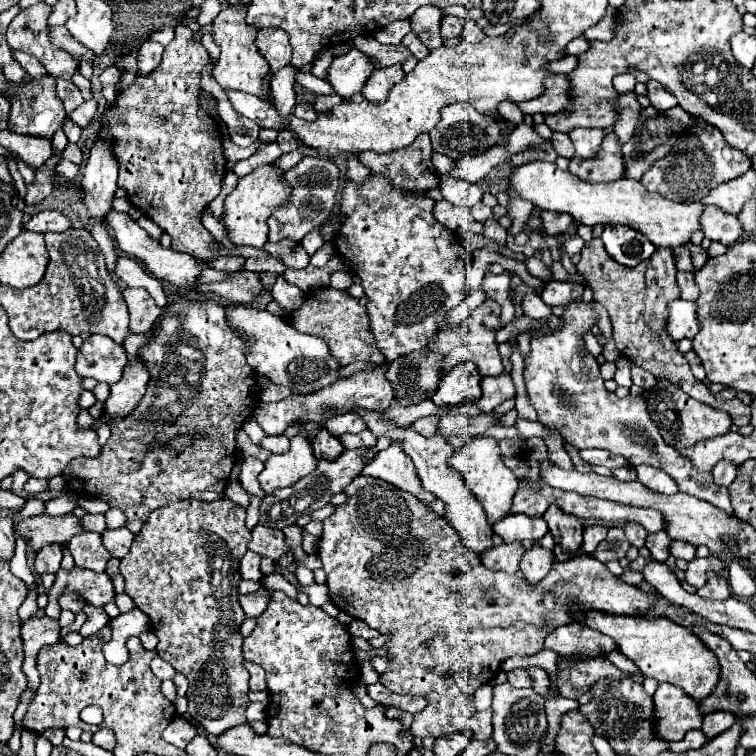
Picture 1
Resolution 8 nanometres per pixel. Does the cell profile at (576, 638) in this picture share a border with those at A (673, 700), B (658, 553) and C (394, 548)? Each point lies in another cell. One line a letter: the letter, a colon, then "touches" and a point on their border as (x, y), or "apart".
A: apart
B: apart
C: touches (556, 628)

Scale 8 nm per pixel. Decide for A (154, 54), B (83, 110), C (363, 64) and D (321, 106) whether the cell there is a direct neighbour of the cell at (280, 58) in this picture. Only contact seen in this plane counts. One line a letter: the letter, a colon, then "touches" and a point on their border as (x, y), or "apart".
A: apart
B: apart
C: apart
D: apart

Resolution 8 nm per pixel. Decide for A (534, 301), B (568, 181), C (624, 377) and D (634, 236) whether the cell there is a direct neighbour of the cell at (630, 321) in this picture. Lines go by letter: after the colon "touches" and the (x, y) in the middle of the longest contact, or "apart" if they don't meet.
A: apart
B: touches (665, 247)
C: touches (628, 359)
D: touches (619, 262)

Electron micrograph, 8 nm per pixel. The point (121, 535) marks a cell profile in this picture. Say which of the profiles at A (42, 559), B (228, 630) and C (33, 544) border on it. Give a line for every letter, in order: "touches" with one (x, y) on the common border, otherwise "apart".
A: apart
B: touches (129, 549)
C: apart

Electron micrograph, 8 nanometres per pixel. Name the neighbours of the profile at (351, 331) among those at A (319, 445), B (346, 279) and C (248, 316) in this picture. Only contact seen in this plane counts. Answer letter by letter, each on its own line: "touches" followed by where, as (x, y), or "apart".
A: apart
B: touches (336, 288)
C: touches (316, 336)

